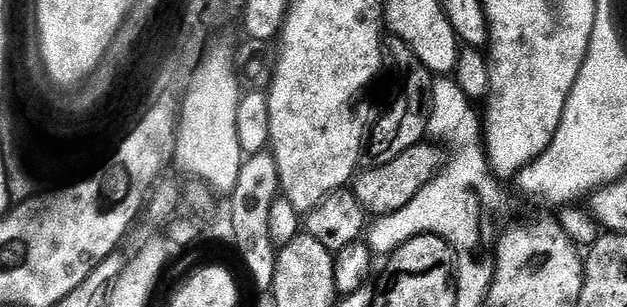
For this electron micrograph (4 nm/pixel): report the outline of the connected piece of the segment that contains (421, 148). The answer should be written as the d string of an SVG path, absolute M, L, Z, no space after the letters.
M423 140L407 148L406 152L402 152L389 163L373 165L373 170L366 171L364 175L361 173L355 179L356 199L372 216L393 214L406 208L406 204L410 204L410 200L414 200L414 196L418 196L418 192L422 192L422 188L426 188L426 184L434 181L444 170L446 159L444 160L444 154L439 149L443 150L435 141Z

